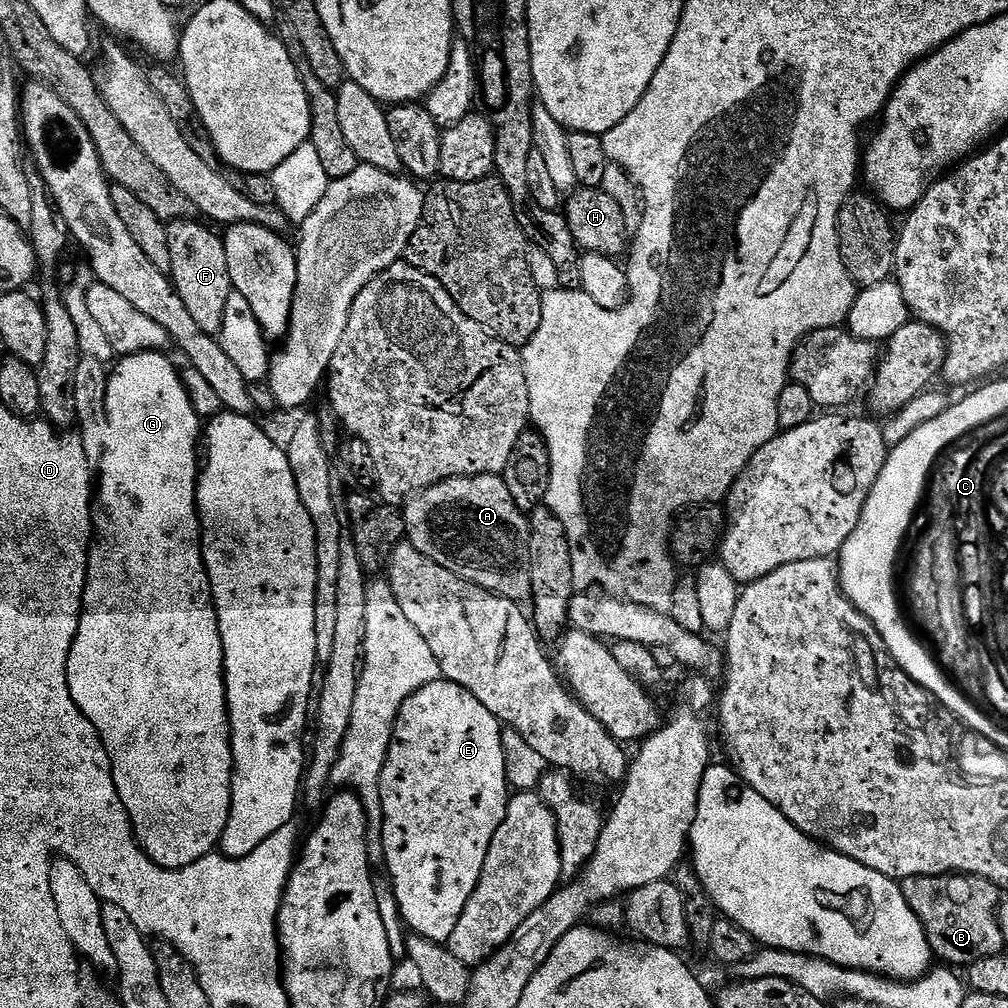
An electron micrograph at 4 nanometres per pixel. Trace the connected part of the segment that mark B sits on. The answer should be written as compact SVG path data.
M945 874L911 876L899 881L899 886L906 902L910 902L910 910L914 910L922 922L932 955L937 961L948 966L967 966L1005 951L1006 937L998 915L1002 889L994 882L981 876Z

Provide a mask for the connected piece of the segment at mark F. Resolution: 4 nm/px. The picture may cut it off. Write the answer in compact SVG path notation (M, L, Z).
M189 218L167 223L171 262L169 275L174 289L190 313L190 318L201 327L203 333L216 336L225 321L227 299L234 289L221 235L214 234L211 227L195 220L197 219Z

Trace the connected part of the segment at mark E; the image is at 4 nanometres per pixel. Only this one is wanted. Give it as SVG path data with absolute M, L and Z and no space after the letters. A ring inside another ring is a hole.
M441 678L422 686L422 690L418 690L414 694L410 694L410 698L406 698L396 719L392 738L392 745L386 754L386 766L382 766L382 778L380 779L382 810L384 811L386 872L396 891L400 917L403 918L405 925L417 936L433 940L435 944L447 945L450 934L454 934L454 926L458 926L458 918L462 918L462 910L466 910L466 902L470 902L470 894L474 894L474 890L478 886L482 866L486 866L486 854L490 850L490 842L494 838L498 826L502 826L502 818L506 818L510 785L506 770L506 758L504 757L502 725L494 714L490 714L490 710L486 710L486 706L482 706L482 702L478 702L478 698L474 698L474 694L470 694L454 682Z

